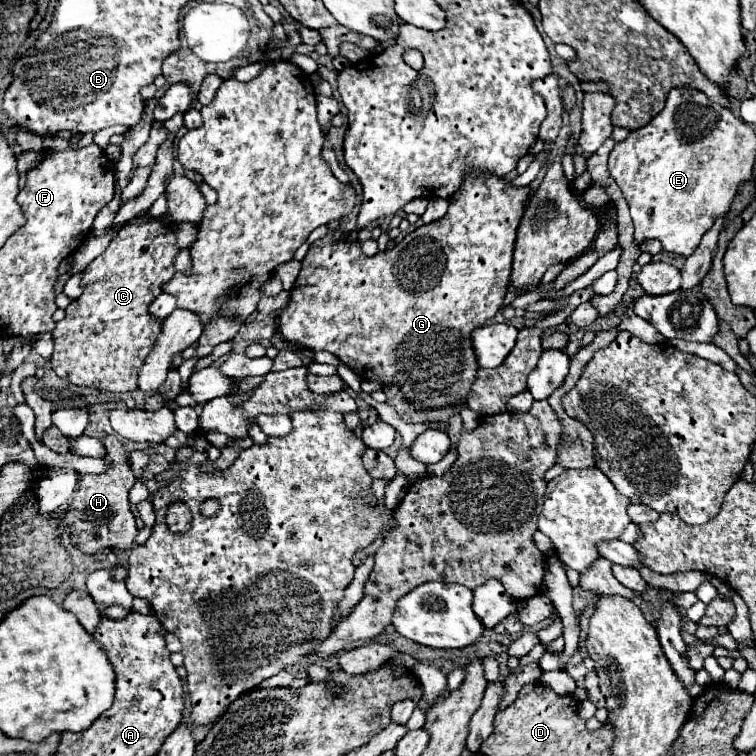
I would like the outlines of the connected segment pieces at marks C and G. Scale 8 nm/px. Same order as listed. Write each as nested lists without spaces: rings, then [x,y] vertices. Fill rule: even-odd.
[[[146,222],[134,224],[119,231],[118,236],[110,242],[110,246],[100,254],[86,270],[84,270],[84,294],[76,298],[66,308],[66,318],[56,324],[52,332],[54,338],[54,354],[50,358],[52,370],[66,378],[76,386],[88,386],[94,390],[110,390],[110,392],[132,392],[136,390],[136,376],[138,368],[152,352],[154,342],[160,334],[160,322],[148,314],[148,306],[160,294],[162,284],[168,282],[174,274],[174,256],[178,254],[176,235],[172,232],[170,224],[164,222]],[[140,248],[150,254],[136,254]]]
[[[468,172],[462,186],[458,188],[458,192],[450,198],[450,208],[448,208],[444,218],[440,218],[432,224],[420,226],[406,240],[398,242],[392,250],[380,252],[374,258],[368,258],[366,254],[362,254],[358,240],[356,242],[344,242],[346,240],[344,230],[330,230],[324,238],[310,244],[310,250],[308,250],[306,258],[302,260],[300,276],[298,276],[294,288],[290,290],[290,304],[278,314],[280,334],[292,344],[300,344],[300,346],[310,348],[310,350],[326,350],[326,352],[338,356],[340,362],[348,364],[364,380],[382,382],[382,384],[398,382],[400,392],[404,392],[406,398],[414,404],[422,404],[426,408],[446,408],[446,406],[458,404],[460,398],[468,396],[468,392],[474,384],[474,378],[476,378],[476,370],[478,370],[470,334],[472,334],[474,328],[488,324],[504,306],[504,296],[506,296],[506,290],[510,286],[510,264],[512,264],[512,254],[514,254],[514,236],[518,232],[522,212],[526,210],[528,196],[530,196],[528,186],[512,186],[502,176],[494,176],[490,172]]]

